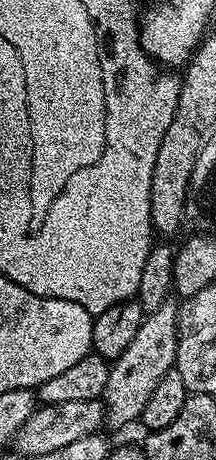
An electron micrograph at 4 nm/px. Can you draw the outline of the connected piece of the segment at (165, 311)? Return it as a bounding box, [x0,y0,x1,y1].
[103,303,177,426]

